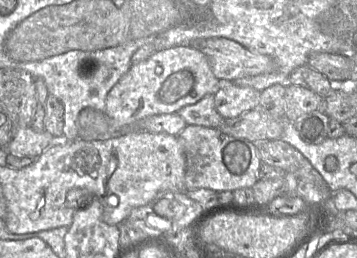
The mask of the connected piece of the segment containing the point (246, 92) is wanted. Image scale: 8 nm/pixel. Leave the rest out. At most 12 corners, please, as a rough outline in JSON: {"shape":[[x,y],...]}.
{"shape":[[220,81],[217,112],[234,118],[257,107],[260,92]]}

